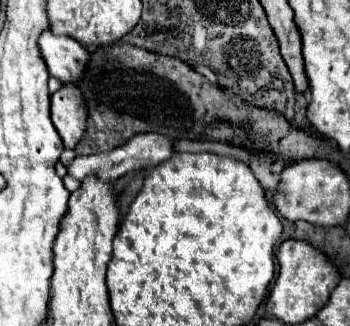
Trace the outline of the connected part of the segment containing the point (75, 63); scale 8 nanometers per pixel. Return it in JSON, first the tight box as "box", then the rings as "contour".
{"box":[38,29,90,83],"contour":[[[44,29],[38,45],[52,77],[60,79],[62,83],[78,81],[78,77],[82,77],[82,69],[86,69],[90,53],[76,39],[54,35],[50,29]]]}

